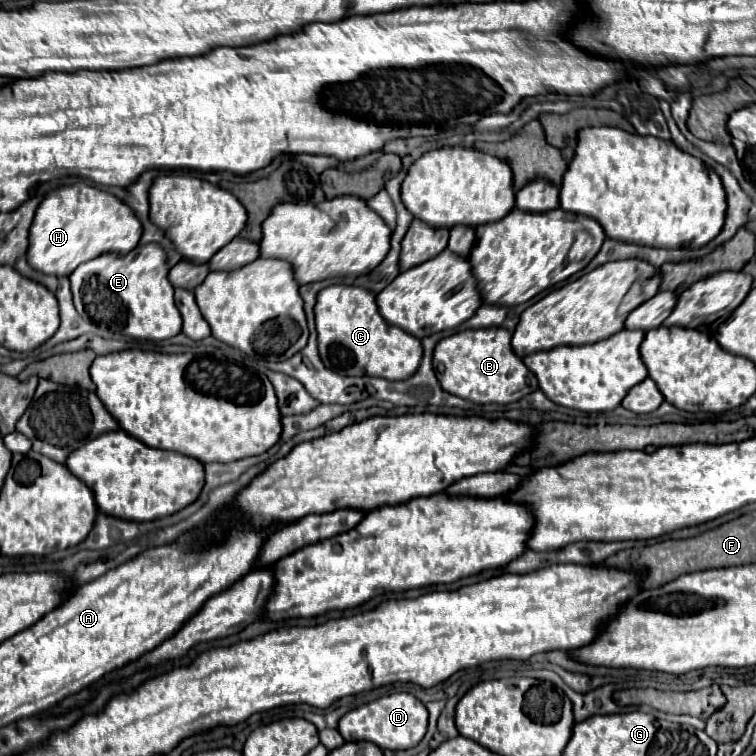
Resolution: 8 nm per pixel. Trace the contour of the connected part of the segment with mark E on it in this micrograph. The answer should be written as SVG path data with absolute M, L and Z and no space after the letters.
M145 244L135 246L129 254L113 254L105 252L85 264L81 264L71 276L71 292L75 310L79 316L101 330L105 330L105 338L119 338L119 336L131 336L131 338L147 338L147 340L165 340L181 332L181 314L175 306L173 298L173 286L167 280L167 262L165 252L159 244Z

